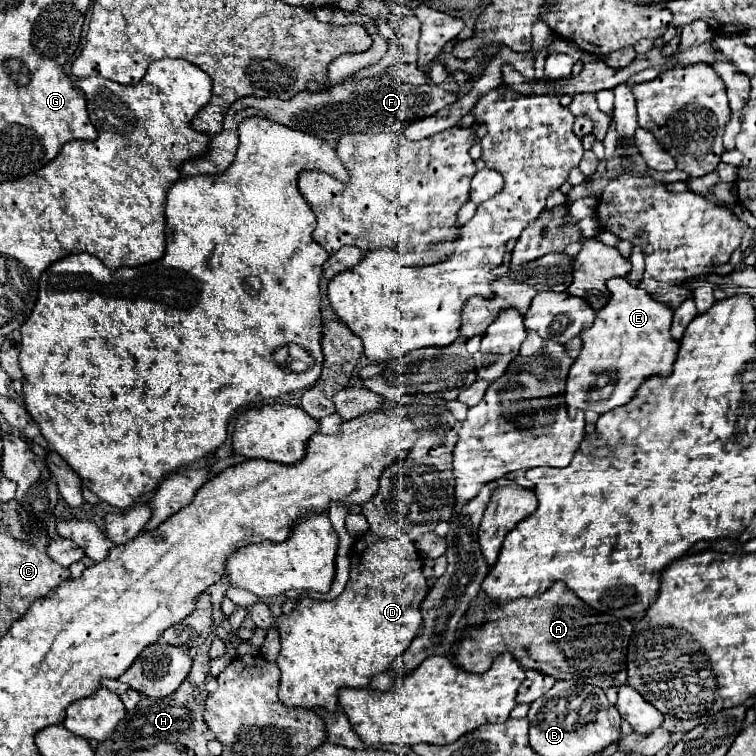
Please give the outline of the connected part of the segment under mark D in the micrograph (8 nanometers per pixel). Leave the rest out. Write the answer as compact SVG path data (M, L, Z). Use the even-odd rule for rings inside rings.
M371 532L359 536L351 550L351 576L341 596L329 602L303 598L291 614L279 614L277 618L277 630L281 634L281 650L277 656L281 670L279 700L287 706L323 706L329 712L335 712L341 686L367 688L373 676L385 672L391 666L391 660L399 658L411 646L415 632L419 632L419 622L423 622L419 606L425 594L423 558L413 542L405 538L379 538Z

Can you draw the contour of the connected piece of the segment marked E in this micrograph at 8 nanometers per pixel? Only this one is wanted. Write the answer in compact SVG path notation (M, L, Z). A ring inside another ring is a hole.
M623 278L607 280L607 290L611 292L611 300L595 312L593 324L579 334L583 346L569 370L565 390L569 414L575 414L575 410L595 410L603 414L627 404L645 378L653 374L671 374L677 358L679 342L671 340L669 332L673 318L671 306L655 300ZM591 374L595 374L593 382ZM601 374L607 374L605 384Z

